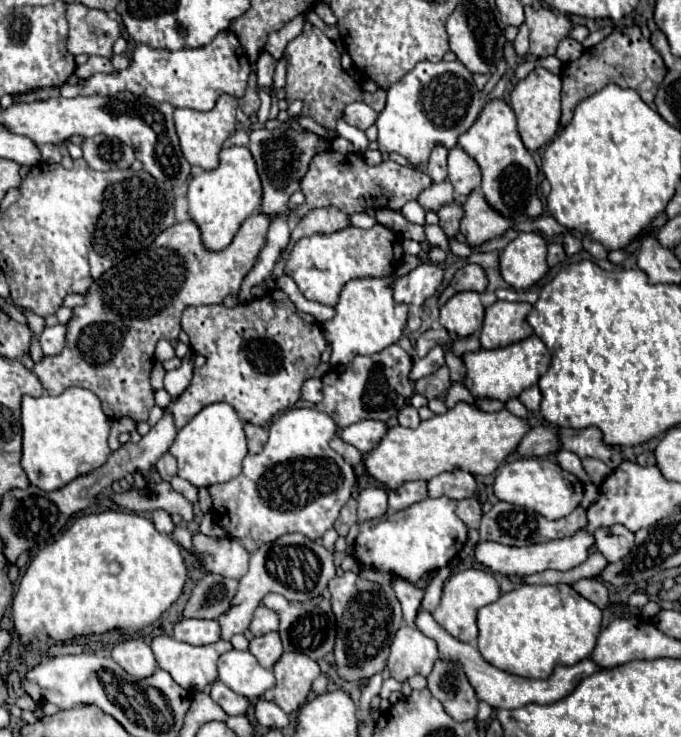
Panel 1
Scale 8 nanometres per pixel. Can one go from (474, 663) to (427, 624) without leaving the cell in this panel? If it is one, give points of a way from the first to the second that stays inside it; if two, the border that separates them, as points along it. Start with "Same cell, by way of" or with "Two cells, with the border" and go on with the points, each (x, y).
Same cell, by way of (453, 647)

